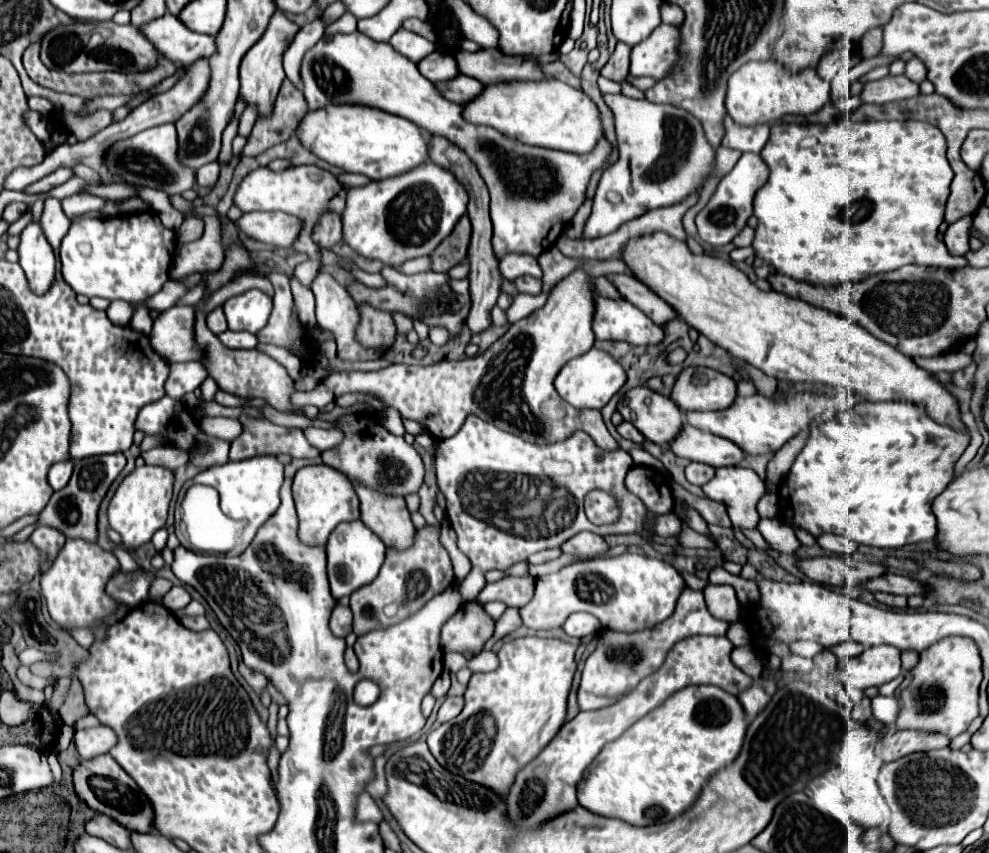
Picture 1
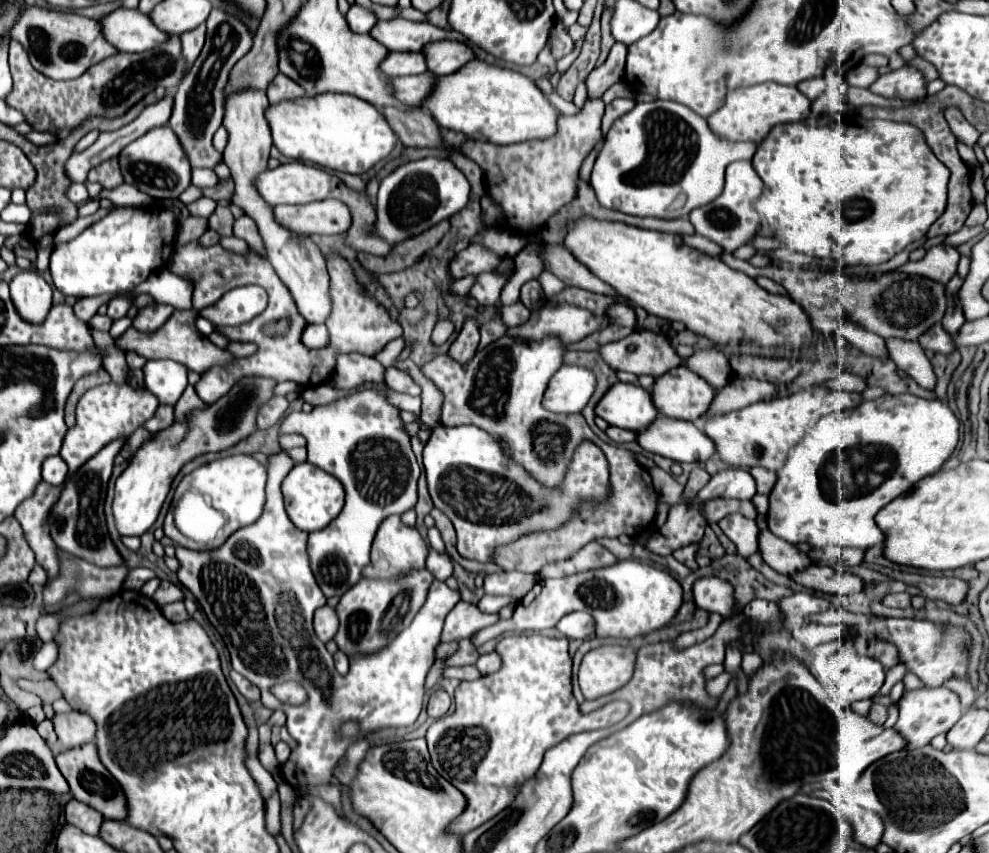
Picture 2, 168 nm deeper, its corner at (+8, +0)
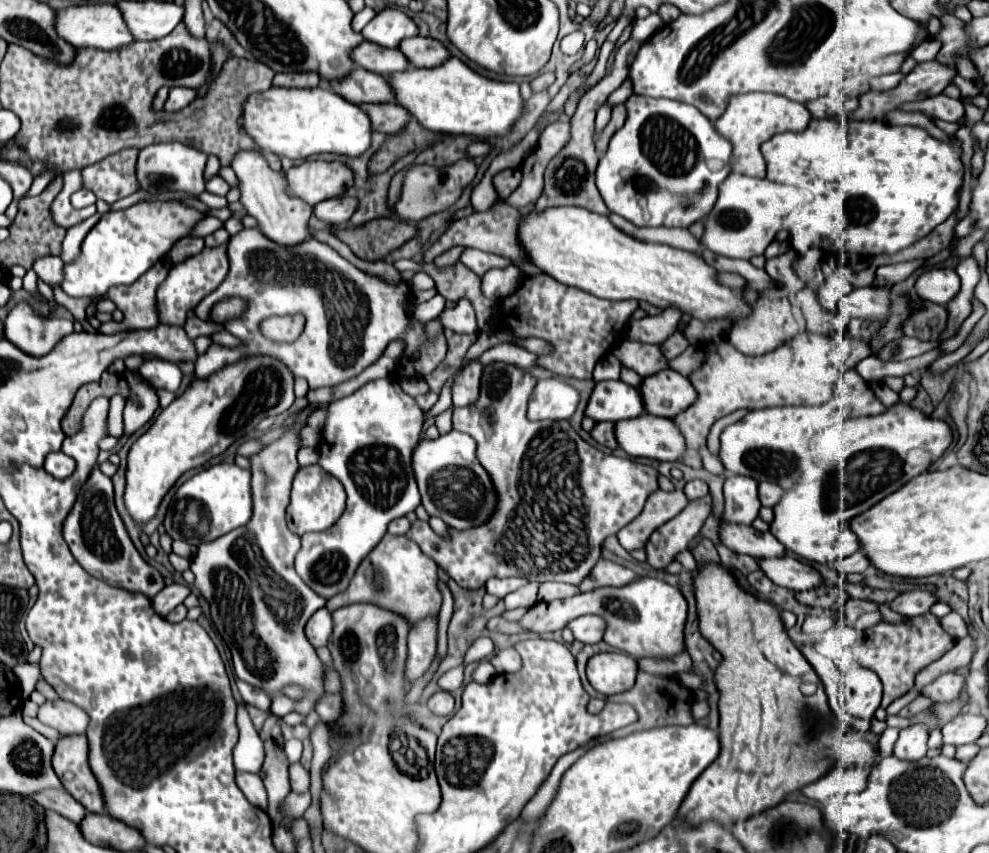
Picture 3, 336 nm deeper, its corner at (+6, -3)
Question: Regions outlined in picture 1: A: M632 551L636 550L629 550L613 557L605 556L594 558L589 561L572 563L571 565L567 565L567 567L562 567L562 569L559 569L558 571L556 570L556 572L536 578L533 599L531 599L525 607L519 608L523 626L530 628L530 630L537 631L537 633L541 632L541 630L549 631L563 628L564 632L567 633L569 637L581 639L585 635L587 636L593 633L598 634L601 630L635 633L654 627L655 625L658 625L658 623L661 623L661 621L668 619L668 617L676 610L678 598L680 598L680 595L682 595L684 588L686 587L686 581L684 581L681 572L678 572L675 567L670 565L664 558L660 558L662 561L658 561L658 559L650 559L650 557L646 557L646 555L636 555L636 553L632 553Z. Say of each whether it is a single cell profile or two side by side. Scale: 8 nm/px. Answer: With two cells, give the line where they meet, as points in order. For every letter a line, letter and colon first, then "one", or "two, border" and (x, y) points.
A: two, border (563, 627), (565, 620), (574, 611), (584, 611), (591, 613), (599, 621), (601, 629)

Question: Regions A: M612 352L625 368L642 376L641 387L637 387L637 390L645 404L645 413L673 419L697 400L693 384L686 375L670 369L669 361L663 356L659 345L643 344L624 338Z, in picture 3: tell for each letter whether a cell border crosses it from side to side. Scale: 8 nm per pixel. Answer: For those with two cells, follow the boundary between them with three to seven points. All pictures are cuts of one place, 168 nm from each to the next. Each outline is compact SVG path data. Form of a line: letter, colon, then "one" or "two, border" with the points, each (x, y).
A: two, border (669, 368), (656, 371), (642, 378)

